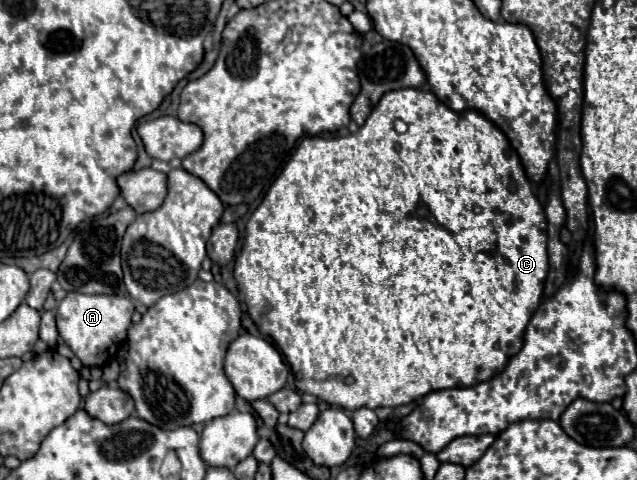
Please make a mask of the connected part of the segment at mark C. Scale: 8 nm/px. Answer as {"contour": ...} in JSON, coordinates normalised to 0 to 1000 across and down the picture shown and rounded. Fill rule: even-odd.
{"contour":[[[625,185],[625,190],[612,190],[606,194],[593,219],[584,227],[581,244],[575,248],[575,256],[559,273],[549,277],[543,285],[480,285],[471,294],[471,302],[465,306],[462,323],[455,327],[455,335],[449,340],[446,356],[433,369],[433,377],[427,381],[427,390],[421,394],[421,402],[414,406],[408,431],[402,431],[402,440],[396,444],[396,452],[386,465],[386,502],[380,523],[369,538],[367,581],[374,590],[375,623],[385,631],[386,648],[396,669],[402,673],[405,690],[418,702],[424,702],[433,723],[446,735],[449,752],[458,765],[462,777],[462,798],[474,819],[490,819],[493,827],[512,835],[515,844],[527,844],[537,852],[549,852],[559,856],[565,848],[625,848],[625,844],[637,844],[647,840],[666,823],[672,823],[675,815],[691,815],[691,810],[710,810],[710,806],[738,806],[741,798],[754,798],[760,790],[769,790],[772,781],[779,781],[779,773],[791,769],[791,756],[797,756],[797,748],[804,740],[810,740],[810,731],[816,731],[816,715],[819,715],[819,698],[823,698],[823,681],[829,677],[829,665],[835,660],[835,652],[841,648],[845,631],[848,631],[848,615],[854,602],[854,585],[860,573],[860,527],[857,527],[857,448],[851,427],[845,423],[845,415],[835,402],[835,381],[826,369],[823,344],[816,335],[816,327],[810,323],[810,315],[801,306],[794,281],[760,240],[754,240],[750,231],[725,231],[716,235],[706,223],[700,223],[694,210],[688,210],[688,202],[681,194],[669,194],[659,185]],[[631,248],[641,260],[641,273],[634,281],[619,273],[619,252]]]}

